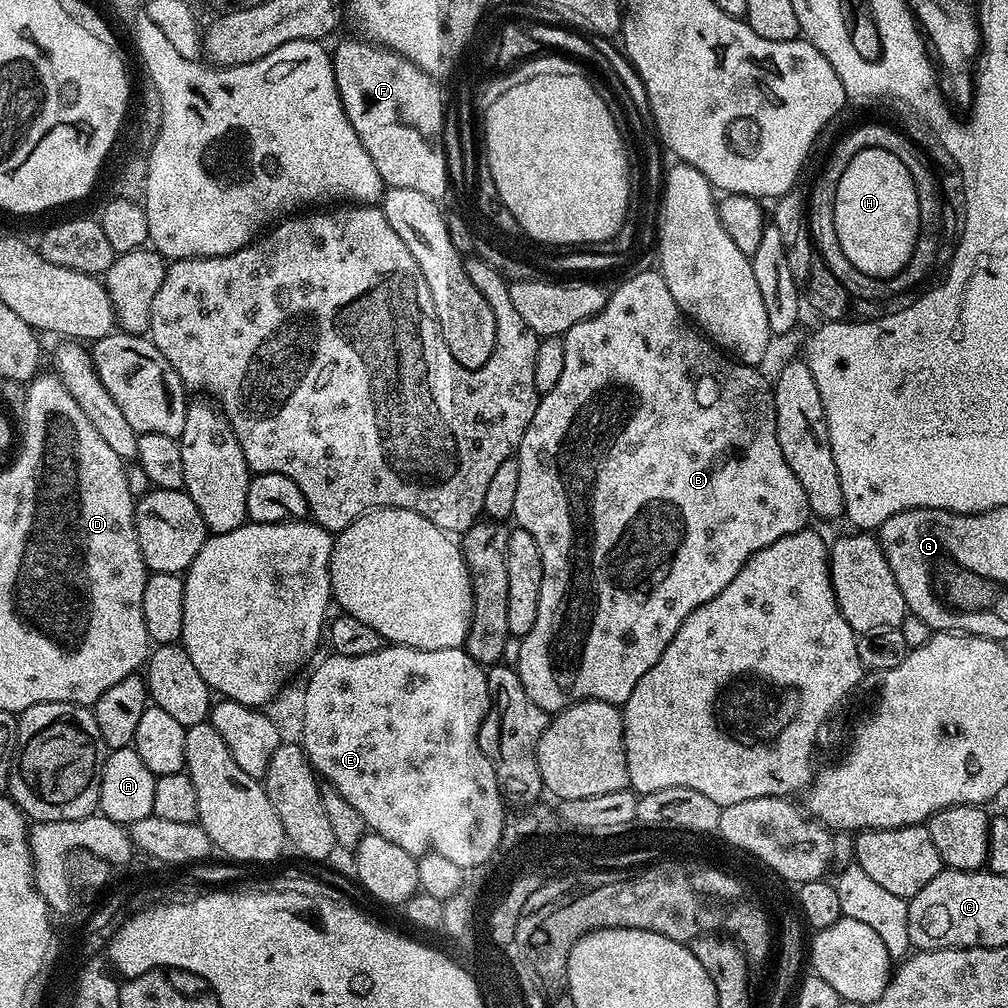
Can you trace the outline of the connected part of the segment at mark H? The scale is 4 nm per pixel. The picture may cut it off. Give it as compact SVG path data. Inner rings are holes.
M863 150L862 154L854 154L854 158L850 158L850 166L846 166L846 170L842 170L842 178L838 178L834 198L834 230L838 230L842 254L846 254L846 258L850 258L862 274L870 274L876 280L889 280L903 272L922 235L918 194L915 193L914 178L904 163L894 154L888 155L888 152Z

